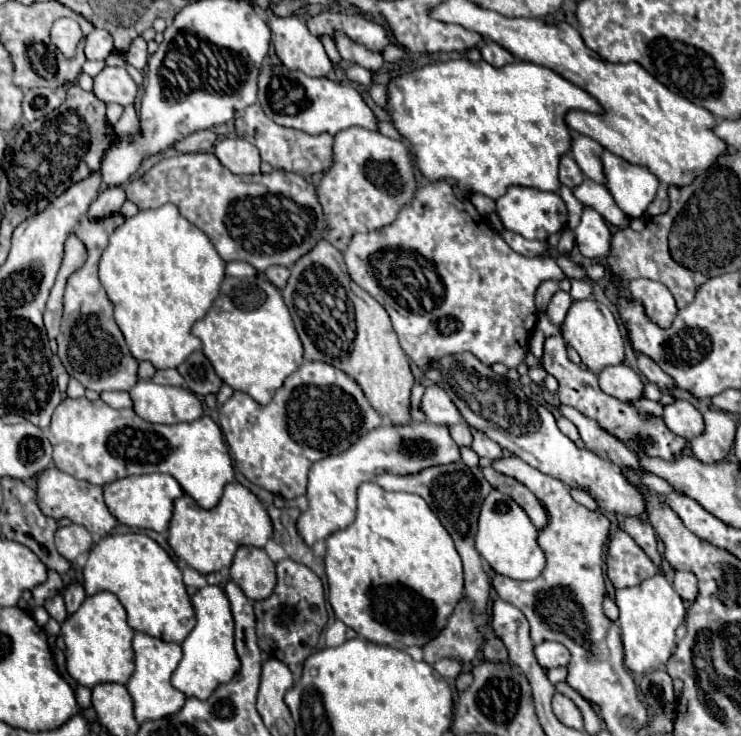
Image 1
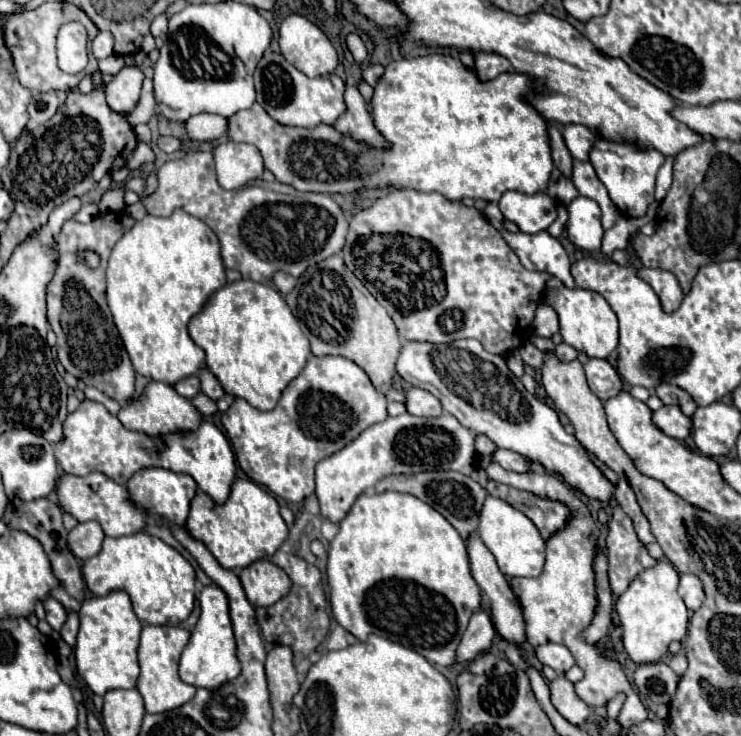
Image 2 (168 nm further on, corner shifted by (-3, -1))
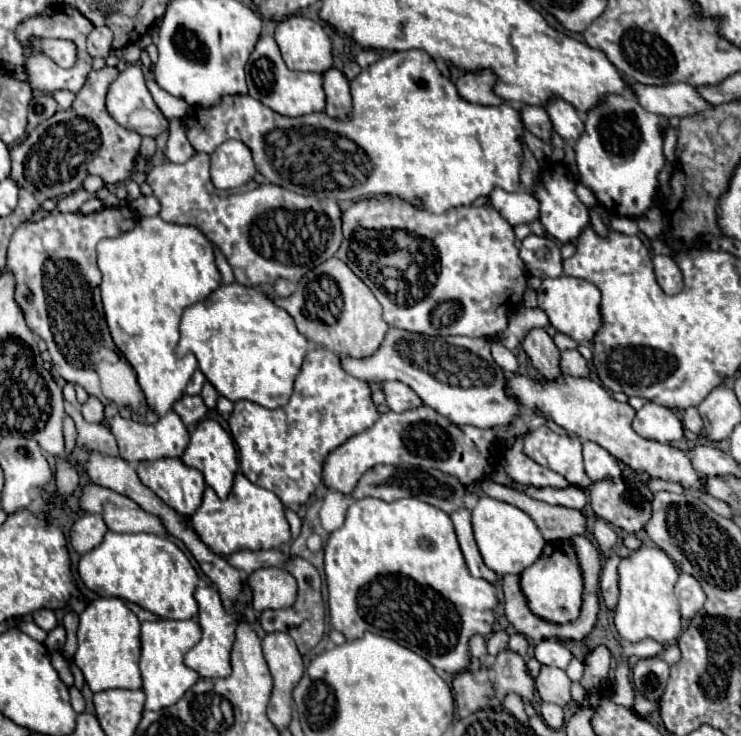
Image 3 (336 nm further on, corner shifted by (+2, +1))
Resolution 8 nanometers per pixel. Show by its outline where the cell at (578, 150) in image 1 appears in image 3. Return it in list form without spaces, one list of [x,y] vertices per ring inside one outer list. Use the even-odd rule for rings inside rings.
[[[550,98],[544,104],[554,130],[564,138],[564,140],[576,140],[582,134],[582,118],[576,112],[576,108],[572,104],[568,104],[562,98]]]

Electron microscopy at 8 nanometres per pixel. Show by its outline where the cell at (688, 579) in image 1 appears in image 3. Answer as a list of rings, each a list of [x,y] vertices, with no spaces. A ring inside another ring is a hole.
[[[680,574],[678,582],[676,582],[676,596],[678,596],[678,602],[680,602],[680,614],[684,620],[692,620],[698,610],[702,608],[704,600],[706,600],[706,594],[700,586],[700,582],[690,576],[690,574]]]

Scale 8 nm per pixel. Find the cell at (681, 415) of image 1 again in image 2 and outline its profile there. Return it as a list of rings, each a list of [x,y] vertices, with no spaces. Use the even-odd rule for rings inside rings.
[[[663,406],[653,412],[653,422],[659,430],[675,440],[685,440],[691,434],[691,418],[681,412],[679,406]]]

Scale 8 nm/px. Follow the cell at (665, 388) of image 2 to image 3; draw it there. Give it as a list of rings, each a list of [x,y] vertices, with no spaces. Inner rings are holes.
[[[688,408],[688,412],[684,412],[684,428],[694,434],[702,434],[702,418],[696,408]]]

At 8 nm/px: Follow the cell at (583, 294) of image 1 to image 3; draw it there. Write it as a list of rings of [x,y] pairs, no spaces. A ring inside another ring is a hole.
[[[526,236],[520,246],[520,258],[526,264],[530,276],[556,278],[562,274],[560,248],[544,236]]]

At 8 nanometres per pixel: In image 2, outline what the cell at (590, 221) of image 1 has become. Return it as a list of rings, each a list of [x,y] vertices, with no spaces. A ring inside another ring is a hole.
[[[577,196],[569,206],[569,220],[567,220],[567,232],[569,240],[593,254],[599,252],[601,240],[603,240],[603,226],[601,226],[601,210],[599,204],[591,198]]]

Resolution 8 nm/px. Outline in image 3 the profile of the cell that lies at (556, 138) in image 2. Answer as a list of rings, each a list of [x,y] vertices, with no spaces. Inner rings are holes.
[[[522,106],[518,110],[522,124],[540,140],[550,142],[550,134],[552,134],[552,124],[550,118],[546,114],[546,110],[542,106]]]

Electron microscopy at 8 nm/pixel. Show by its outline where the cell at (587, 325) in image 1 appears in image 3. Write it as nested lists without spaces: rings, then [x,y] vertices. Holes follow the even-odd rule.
[[[566,274],[558,278],[544,278],[542,286],[538,288],[538,308],[546,312],[550,324],[558,332],[568,334],[578,342],[590,342],[594,338],[594,332],[600,328],[600,290],[588,280],[572,278]]]

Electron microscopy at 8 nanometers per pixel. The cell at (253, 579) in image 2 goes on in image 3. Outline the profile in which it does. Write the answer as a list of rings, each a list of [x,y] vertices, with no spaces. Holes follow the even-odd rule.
[[[260,568],[248,576],[248,584],[254,592],[252,604],[260,612],[290,608],[298,596],[296,580],[284,568]]]

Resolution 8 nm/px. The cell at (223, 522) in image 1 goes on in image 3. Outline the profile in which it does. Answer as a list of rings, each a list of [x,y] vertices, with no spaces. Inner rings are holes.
[[[240,472],[234,478],[232,492],[224,500],[220,500],[210,486],[206,488],[202,506],[192,516],[192,524],[200,540],[218,556],[228,556],[238,550],[280,548],[290,540],[290,526],[284,516],[282,500],[274,492],[252,484]]]

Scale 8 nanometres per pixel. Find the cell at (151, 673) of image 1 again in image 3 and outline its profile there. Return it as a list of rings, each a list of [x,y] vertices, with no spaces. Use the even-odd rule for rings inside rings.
[[[154,620],[142,622],[142,656],[140,656],[140,672],[144,680],[146,694],[146,710],[162,710],[170,704],[176,704],[188,688],[200,678],[198,672],[184,664],[184,654],[198,644],[202,638],[200,624],[196,620]]]

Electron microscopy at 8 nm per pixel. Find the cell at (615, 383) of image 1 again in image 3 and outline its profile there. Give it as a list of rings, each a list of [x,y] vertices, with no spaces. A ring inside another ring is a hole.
[[[562,350],[560,352],[560,370],[570,376],[590,376],[590,366],[588,362],[580,356],[578,350]]]

